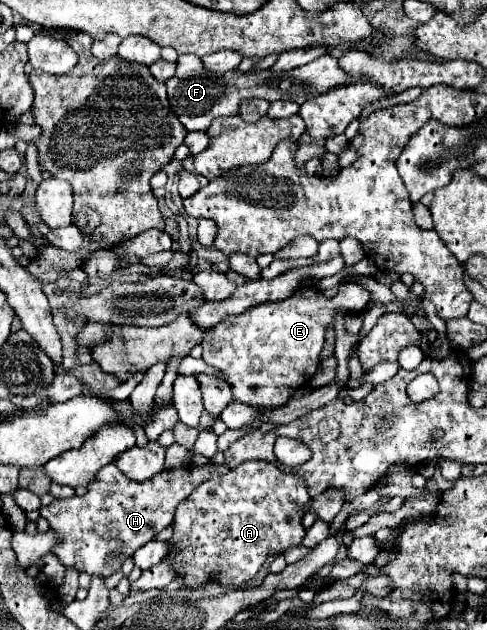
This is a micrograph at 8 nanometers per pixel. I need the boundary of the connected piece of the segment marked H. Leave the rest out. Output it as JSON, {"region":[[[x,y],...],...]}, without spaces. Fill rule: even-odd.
{"region":[[[110,463],[96,473],[96,479],[88,485],[84,497],[54,499],[50,505],[40,509],[46,517],[50,529],[60,537],[58,547],[52,553],[60,559],[66,569],[76,569],[78,573],[88,573],[90,577],[110,577],[122,569],[122,563],[132,557],[136,549],[154,539],[154,535],[172,523],[174,511],[180,501],[184,501],[200,483],[214,479],[228,471],[226,465],[206,463],[202,467],[186,465],[182,469],[162,471],[154,479],[136,483],[120,473],[120,469]]]}

